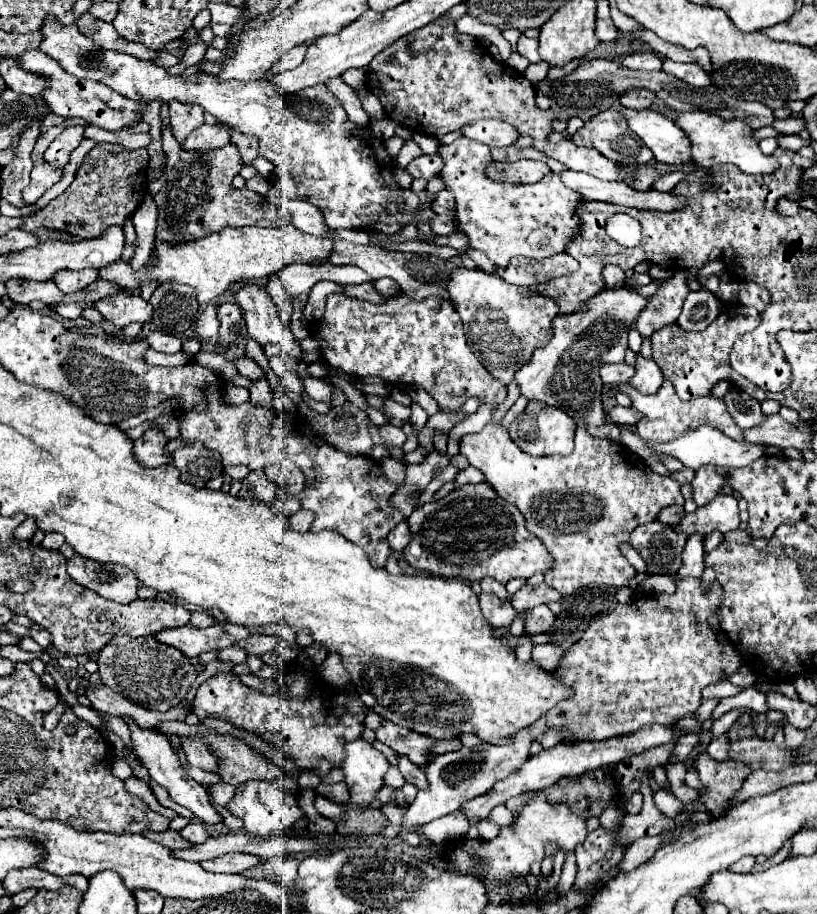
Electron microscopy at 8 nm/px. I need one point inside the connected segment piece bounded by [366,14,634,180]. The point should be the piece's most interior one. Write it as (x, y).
(435, 80)

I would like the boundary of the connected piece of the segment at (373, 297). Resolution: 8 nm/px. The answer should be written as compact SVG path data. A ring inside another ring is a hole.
M364 282L364 284L348 284L342 288L342 294L346 296L352 296L352 298L358 298L358 300L368 300L372 304L382 304L384 302L384 296L376 292L374 284L372 282Z

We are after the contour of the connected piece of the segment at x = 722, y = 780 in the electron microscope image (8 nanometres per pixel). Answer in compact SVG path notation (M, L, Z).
M706 754L698 756L696 762L692 762L692 766L696 768L702 784L708 790L706 794L700 794L700 800L708 806L708 810L714 816L724 816L724 812L732 806L732 796L750 776L750 768L734 760L710 762Z

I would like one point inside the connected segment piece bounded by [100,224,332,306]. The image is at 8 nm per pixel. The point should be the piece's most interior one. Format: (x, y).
(211, 265)

